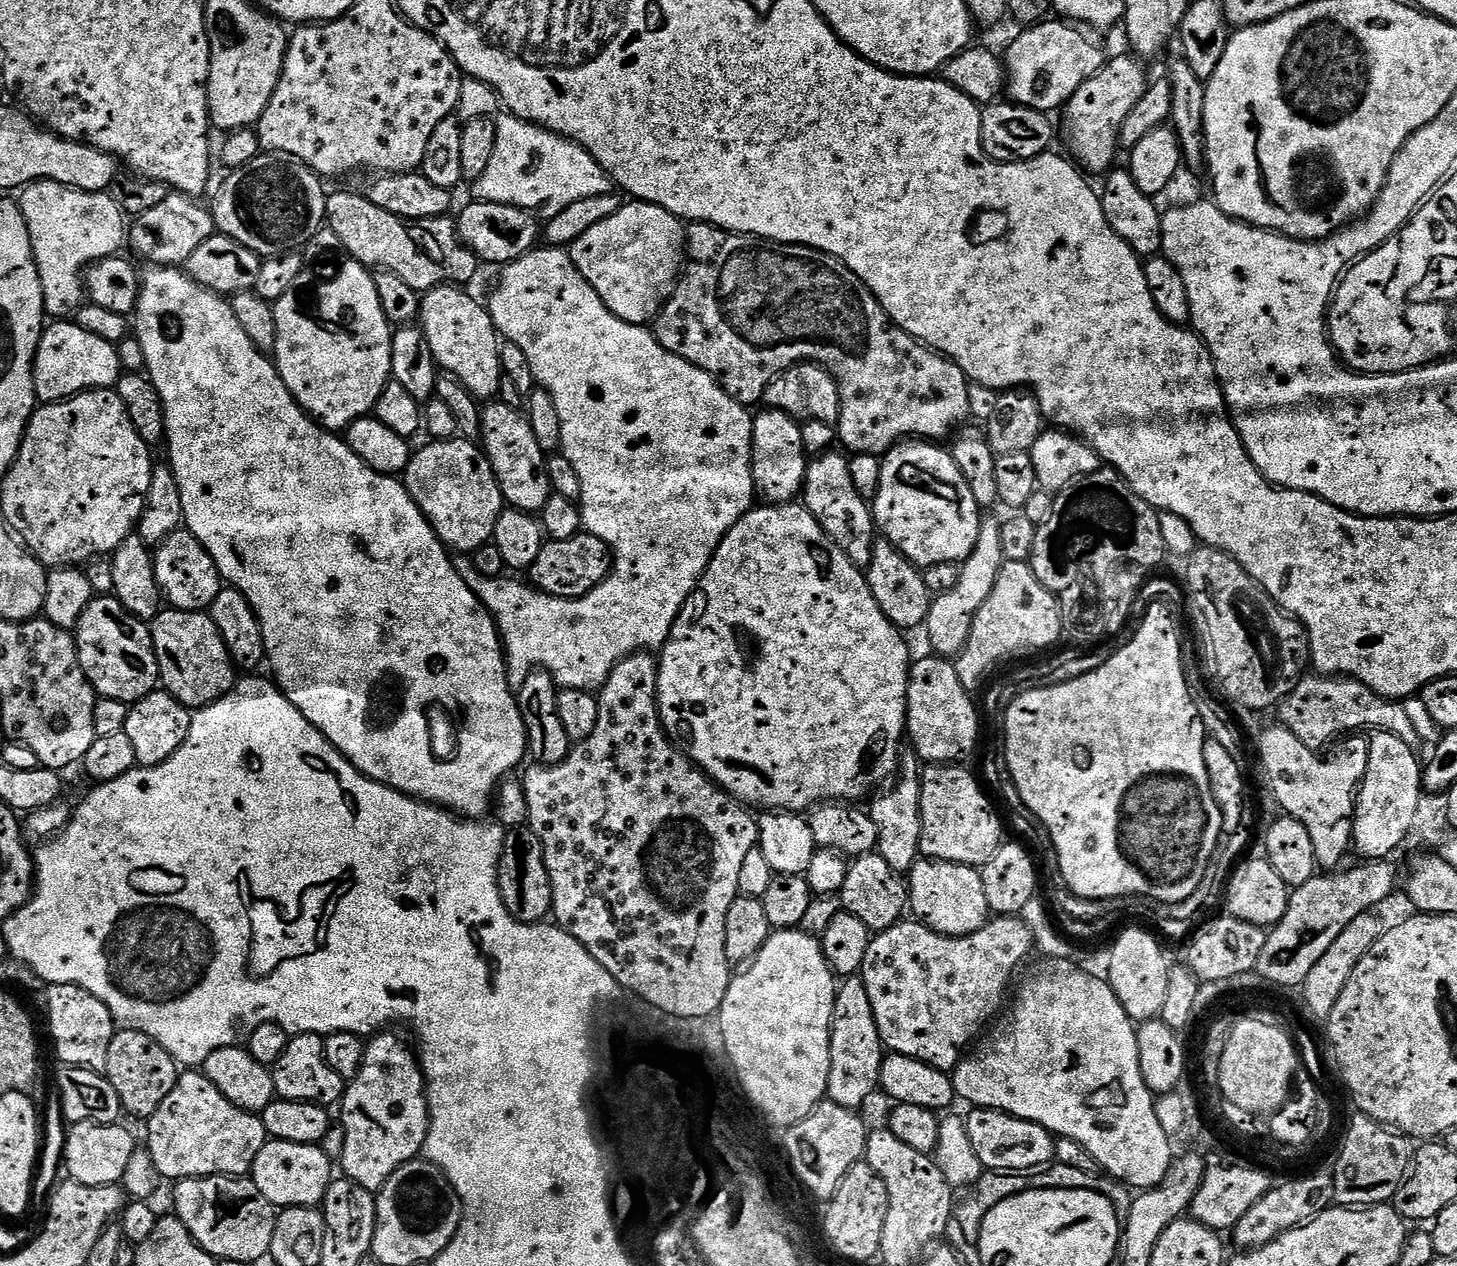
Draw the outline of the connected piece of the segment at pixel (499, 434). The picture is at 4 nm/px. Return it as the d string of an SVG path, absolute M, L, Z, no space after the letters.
M492 402L481 411L480 424L484 455L498 478L505 501L523 512L543 513L554 489L548 473L548 456L542 446L538 446L538 438L534 436L527 415L519 407Z

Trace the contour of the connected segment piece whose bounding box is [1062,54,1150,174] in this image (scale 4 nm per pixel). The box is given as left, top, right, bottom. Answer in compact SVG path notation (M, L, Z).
M1135 55L1116 56L1107 61L1103 68L1094 74L1068 99L1062 109L1064 132L1068 135L1068 148L1071 159L1085 173L1107 173L1116 160L1116 152L1121 151L1120 131L1126 122L1126 114L1134 110L1138 98L1148 89L1149 77L1144 77L1144 68Z

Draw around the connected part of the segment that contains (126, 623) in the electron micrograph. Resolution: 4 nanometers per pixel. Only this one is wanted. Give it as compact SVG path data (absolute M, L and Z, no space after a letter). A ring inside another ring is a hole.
M97 595L93 598L74 635L80 665L103 699L131 706L157 691L162 679L152 629L145 621L130 614L115 595Z

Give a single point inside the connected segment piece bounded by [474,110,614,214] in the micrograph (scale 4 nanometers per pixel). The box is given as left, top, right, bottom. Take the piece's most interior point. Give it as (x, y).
(533, 168)

